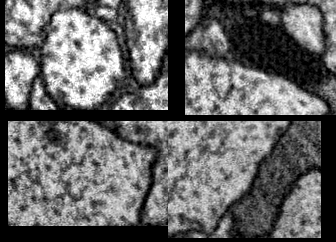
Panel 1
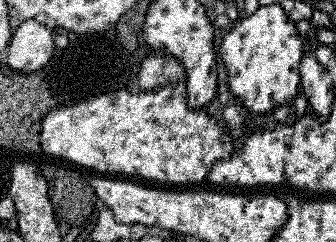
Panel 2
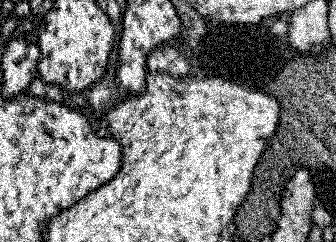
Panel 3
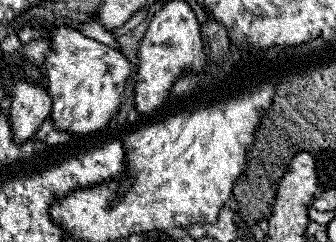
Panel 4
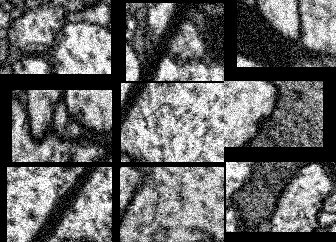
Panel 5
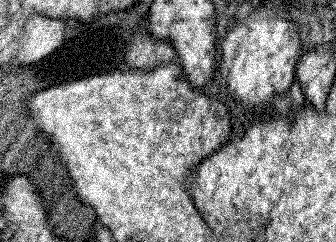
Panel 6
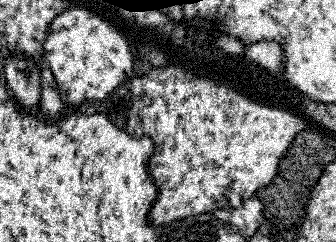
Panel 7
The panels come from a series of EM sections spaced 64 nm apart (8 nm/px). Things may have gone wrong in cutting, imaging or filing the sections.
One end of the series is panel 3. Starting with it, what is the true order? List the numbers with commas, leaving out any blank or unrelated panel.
3, 2, 4, 6, 5, 1, 7

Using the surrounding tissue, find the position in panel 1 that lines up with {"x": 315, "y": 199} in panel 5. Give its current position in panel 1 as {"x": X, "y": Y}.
{"x": 315, "y": 211}

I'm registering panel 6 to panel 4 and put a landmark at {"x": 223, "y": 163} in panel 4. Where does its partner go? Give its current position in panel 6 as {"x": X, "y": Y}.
{"x": 102, "y": 191}

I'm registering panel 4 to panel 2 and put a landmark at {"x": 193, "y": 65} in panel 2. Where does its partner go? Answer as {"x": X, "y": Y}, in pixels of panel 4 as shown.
{"x": 160, "y": 80}

